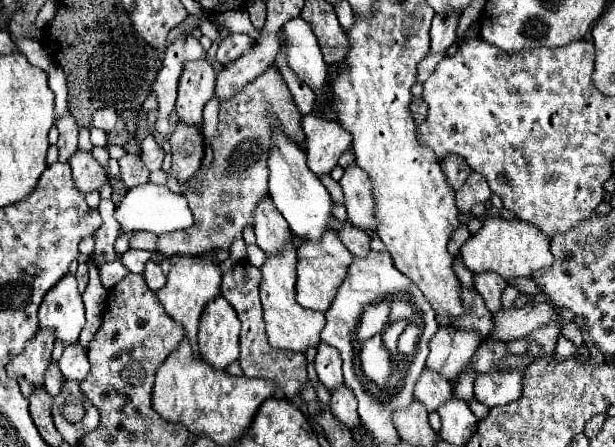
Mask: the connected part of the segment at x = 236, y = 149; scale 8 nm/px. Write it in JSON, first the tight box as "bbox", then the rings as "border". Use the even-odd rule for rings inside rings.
{"bbox":[158,66,306,256],"border":[[[270,66],[262,76],[252,80],[238,96],[220,104],[220,134],[212,140],[214,160],[208,174],[202,176],[204,186],[198,192],[184,190],[190,210],[194,214],[194,224],[186,230],[162,234],[158,240],[158,252],[164,256],[172,254],[200,254],[206,250],[228,250],[230,244],[242,238],[242,230],[252,226],[252,214],[256,206],[268,196],[268,156],[272,150],[274,124],[294,140],[302,144],[306,134],[300,126],[300,112],[294,104],[292,92],[288,90],[278,68]]]}

